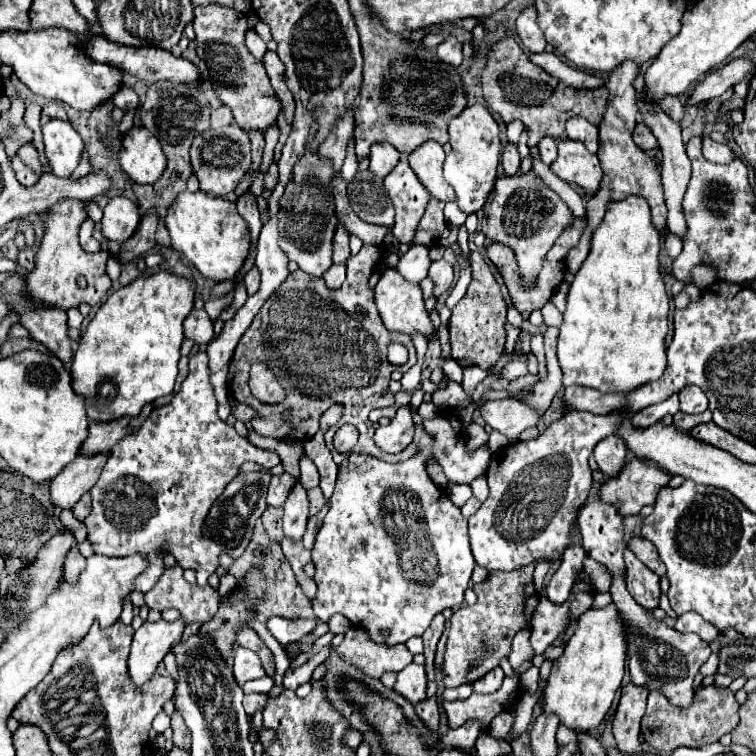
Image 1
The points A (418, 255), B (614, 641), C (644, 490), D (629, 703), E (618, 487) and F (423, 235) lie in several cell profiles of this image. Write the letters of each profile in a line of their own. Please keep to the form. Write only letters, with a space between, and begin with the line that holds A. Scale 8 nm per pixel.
A
B
C E
D
F

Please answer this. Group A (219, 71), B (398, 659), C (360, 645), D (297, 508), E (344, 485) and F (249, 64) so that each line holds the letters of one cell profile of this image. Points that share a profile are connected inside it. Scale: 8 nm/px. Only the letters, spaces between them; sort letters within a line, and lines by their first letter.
A F
B C
D
E

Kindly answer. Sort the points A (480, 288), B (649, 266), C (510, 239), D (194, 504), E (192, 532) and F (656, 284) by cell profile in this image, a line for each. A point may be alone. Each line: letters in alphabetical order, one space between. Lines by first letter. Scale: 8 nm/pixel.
A
B F
C
D E

